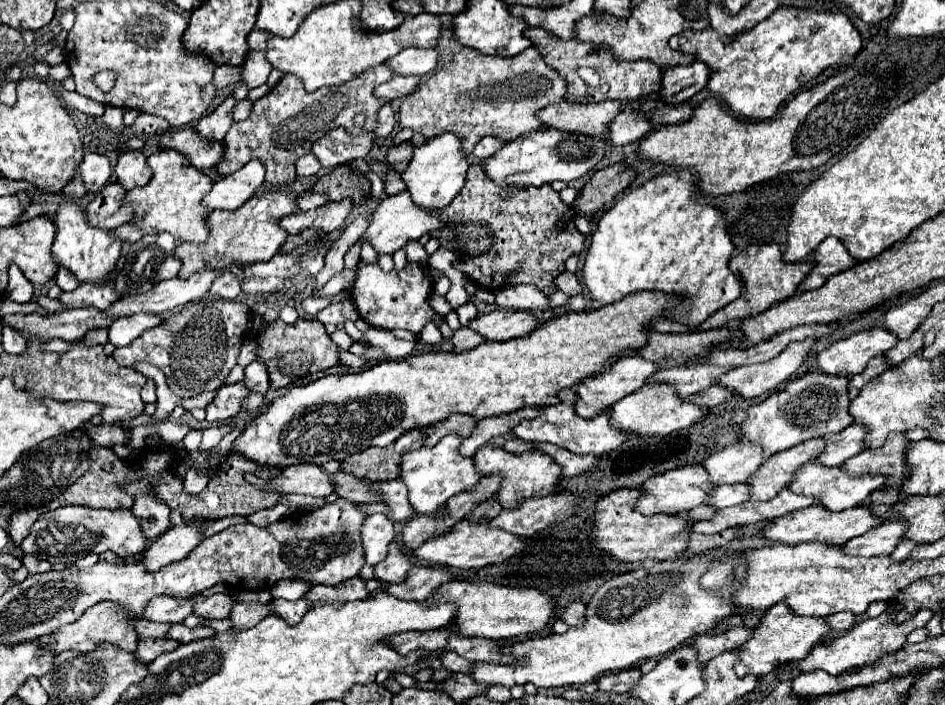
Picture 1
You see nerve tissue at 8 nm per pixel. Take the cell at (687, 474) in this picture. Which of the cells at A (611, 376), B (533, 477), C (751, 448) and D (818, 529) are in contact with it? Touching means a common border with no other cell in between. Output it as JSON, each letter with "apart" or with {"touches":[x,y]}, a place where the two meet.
{"A":"apart","B":"apart","C":{"touches":[708,475]},"D":"apart"}

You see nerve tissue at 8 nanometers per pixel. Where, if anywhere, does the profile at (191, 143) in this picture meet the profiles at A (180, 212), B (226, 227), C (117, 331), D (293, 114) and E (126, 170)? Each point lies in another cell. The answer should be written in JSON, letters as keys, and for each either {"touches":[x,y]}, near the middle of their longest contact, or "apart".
{"A":{"touches":[185,156]},"B":"apart","C":"apart","D":{"touches":[222,156]},"E":"apart"}

